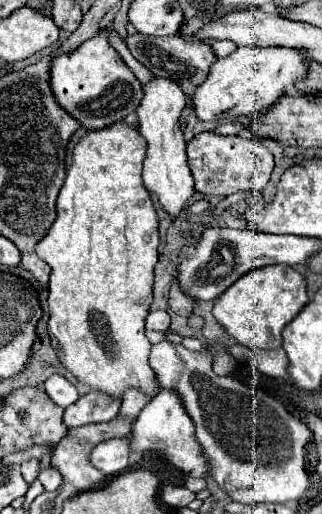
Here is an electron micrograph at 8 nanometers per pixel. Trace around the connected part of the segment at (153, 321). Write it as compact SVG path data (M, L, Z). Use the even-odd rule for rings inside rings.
M150 311L146 317L146 329L166 331L170 327L170 315L166 311Z

